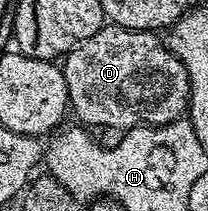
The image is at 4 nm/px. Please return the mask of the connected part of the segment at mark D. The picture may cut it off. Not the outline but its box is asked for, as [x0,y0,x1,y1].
[63,25,189,128]

